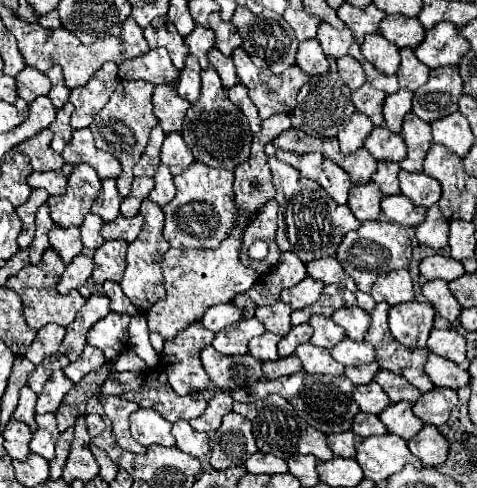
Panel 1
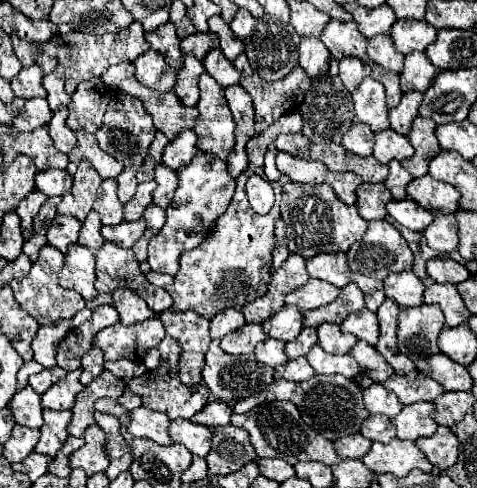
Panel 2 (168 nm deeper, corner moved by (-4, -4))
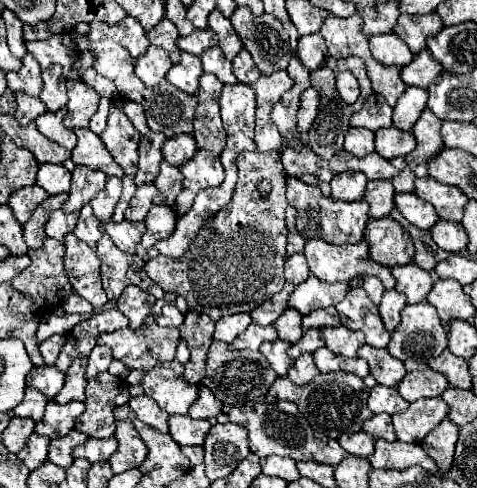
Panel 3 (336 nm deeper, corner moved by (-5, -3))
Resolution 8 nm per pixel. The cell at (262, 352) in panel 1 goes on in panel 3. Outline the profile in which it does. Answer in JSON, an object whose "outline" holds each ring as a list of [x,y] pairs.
{"outline":[[[277,339],[273,343],[263,343],[259,347],[259,351],[265,355],[265,359],[269,361],[269,365],[273,367],[273,371],[279,377],[285,377],[287,369],[293,365],[293,359],[289,359],[289,355],[287,355],[287,347],[289,347],[289,343],[281,341],[281,339]]]}

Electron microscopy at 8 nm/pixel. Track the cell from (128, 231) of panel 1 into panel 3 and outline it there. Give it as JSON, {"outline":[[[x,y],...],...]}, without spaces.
{"outline":[[[109,221],[101,227],[113,239],[113,243],[125,253],[135,253],[135,245],[141,241],[141,235],[145,233],[143,221],[121,221],[121,223]]]}

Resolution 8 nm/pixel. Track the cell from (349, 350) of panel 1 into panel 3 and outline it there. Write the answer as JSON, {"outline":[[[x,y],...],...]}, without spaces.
{"outline":[[[363,345],[359,349],[359,357],[369,363],[371,375],[379,385],[395,387],[405,377],[405,365],[389,355],[387,349],[375,349],[371,345]]]}

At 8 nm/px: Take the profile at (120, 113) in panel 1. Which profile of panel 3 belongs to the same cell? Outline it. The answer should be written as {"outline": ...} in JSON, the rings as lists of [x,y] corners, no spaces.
{"outline":[[[117,97],[111,101],[111,113],[107,119],[107,127],[101,133],[101,141],[105,143],[105,147],[109,149],[109,153],[113,155],[113,159],[123,167],[125,175],[123,175],[123,195],[115,207],[113,213],[113,221],[123,221],[123,213],[129,205],[129,201],[135,195],[135,173],[137,173],[137,161],[139,161],[139,131],[133,127],[131,119],[125,115],[123,111],[125,99]]]}

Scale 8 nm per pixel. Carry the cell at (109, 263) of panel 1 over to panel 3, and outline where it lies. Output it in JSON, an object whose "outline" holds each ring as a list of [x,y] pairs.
{"outline":[[[109,235],[99,239],[97,255],[101,259],[103,289],[111,301],[115,301],[127,285],[137,285],[145,291],[151,291],[155,283],[143,271],[143,261],[137,255],[119,251]]]}

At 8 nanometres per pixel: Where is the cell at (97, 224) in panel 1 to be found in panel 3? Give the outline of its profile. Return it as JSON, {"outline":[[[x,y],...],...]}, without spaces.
{"outline":[[[85,205],[85,207],[81,209],[81,217],[79,217],[73,233],[75,233],[81,241],[85,241],[85,243],[89,243],[89,245],[95,245],[95,243],[101,239],[101,235],[103,235],[99,227],[101,227],[101,223],[99,223],[97,217],[93,215],[91,207]]]}

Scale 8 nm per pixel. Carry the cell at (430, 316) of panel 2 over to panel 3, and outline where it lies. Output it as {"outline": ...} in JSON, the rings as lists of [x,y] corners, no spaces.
{"outline":[[[423,301],[417,305],[405,305],[401,311],[401,323],[391,335],[387,351],[399,361],[415,359],[425,363],[447,347],[447,331],[437,315],[437,309]]]}

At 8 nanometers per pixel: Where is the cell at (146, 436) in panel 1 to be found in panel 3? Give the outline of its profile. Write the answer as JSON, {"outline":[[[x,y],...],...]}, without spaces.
{"outline":[[[139,395],[139,397],[131,397],[129,399],[131,409],[135,411],[135,415],[147,423],[149,427],[167,433],[167,411],[161,411],[161,407],[157,407],[157,403],[153,403],[153,399],[149,399],[147,395]]]}

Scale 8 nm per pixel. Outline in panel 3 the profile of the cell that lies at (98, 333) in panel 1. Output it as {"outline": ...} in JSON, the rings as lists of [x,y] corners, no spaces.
{"outline":[[[150,313],[143,325],[137,331],[125,327],[113,333],[103,333],[97,343],[99,345],[109,345],[113,351],[115,359],[121,359],[129,369],[139,369],[139,371],[149,371],[151,367],[155,367],[161,361],[169,361],[175,355],[175,345],[179,341],[179,329],[175,327],[160,327],[156,323],[158,315]]]}

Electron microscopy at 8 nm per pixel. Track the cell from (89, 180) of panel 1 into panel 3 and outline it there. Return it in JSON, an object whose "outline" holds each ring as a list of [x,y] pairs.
{"outline":[[[77,165],[71,179],[71,191],[69,199],[63,205],[65,213],[81,211],[83,205],[87,205],[107,183],[107,177],[101,171],[89,169],[85,165]]]}

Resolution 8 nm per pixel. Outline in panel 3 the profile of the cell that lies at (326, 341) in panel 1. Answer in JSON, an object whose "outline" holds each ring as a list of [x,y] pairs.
{"outline":[[[343,325],[323,327],[321,333],[325,337],[325,347],[343,357],[357,357],[357,349],[365,345],[365,337],[361,335],[361,331],[351,331]]]}

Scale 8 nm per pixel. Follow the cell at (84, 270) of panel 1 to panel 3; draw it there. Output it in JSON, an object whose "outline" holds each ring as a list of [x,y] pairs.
{"outline":[[[73,233],[65,237],[65,273],[75,293],[87,299],[97,311],[101,311],[107,303],[107,295],[101,287],[99,257],[87,243],[79,241]]]}

